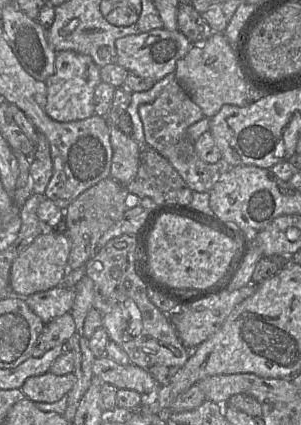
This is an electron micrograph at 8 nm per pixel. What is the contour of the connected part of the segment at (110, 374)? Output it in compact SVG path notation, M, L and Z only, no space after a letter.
M106 355L95 358L92 364L93 376L117 389L135 390L144 397L151 397L159 387L147 369L134 364L121 365Z

